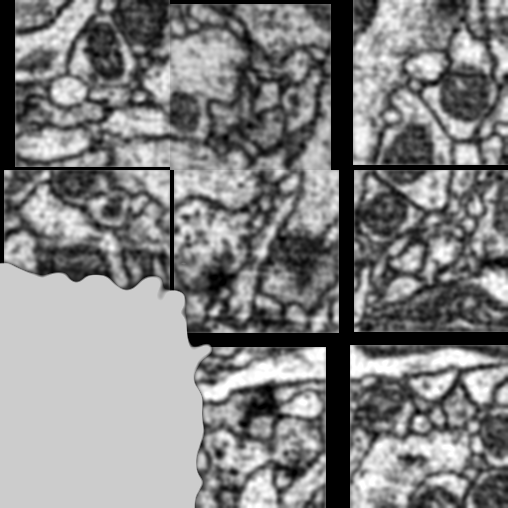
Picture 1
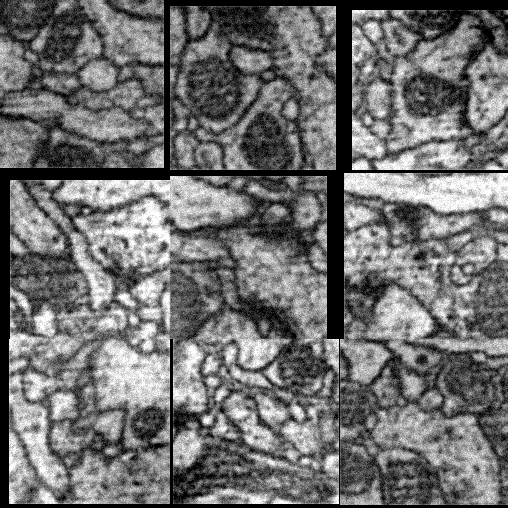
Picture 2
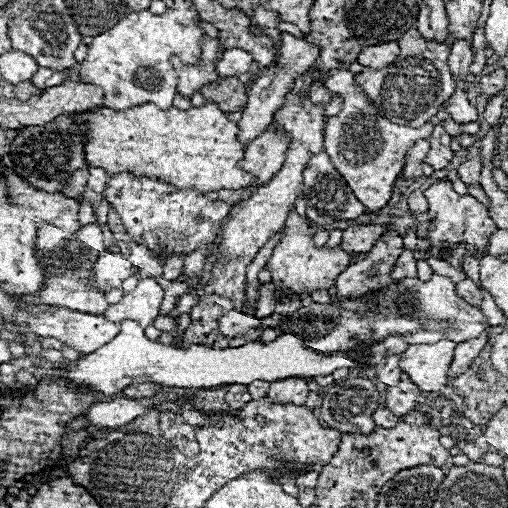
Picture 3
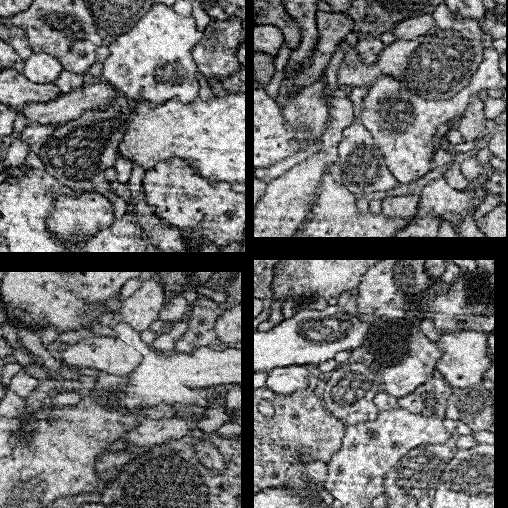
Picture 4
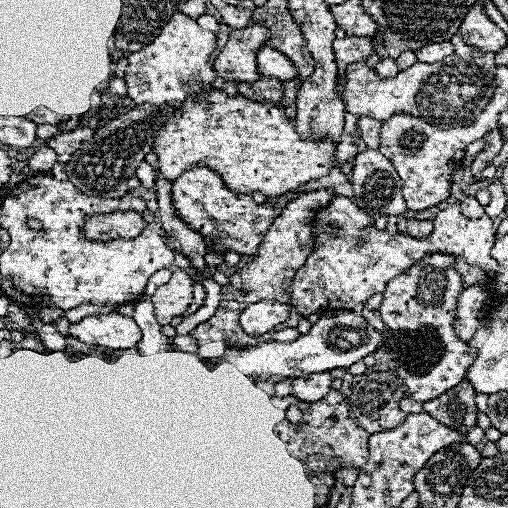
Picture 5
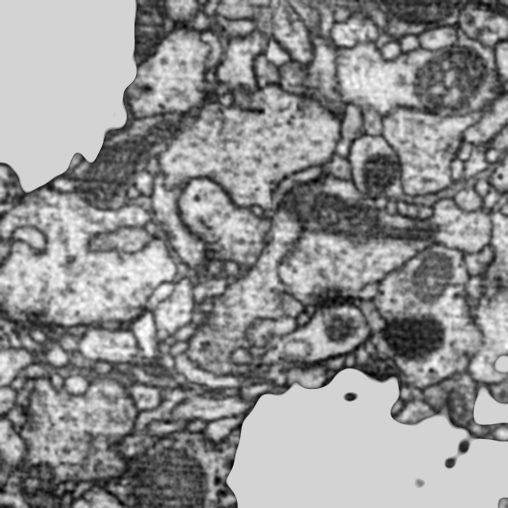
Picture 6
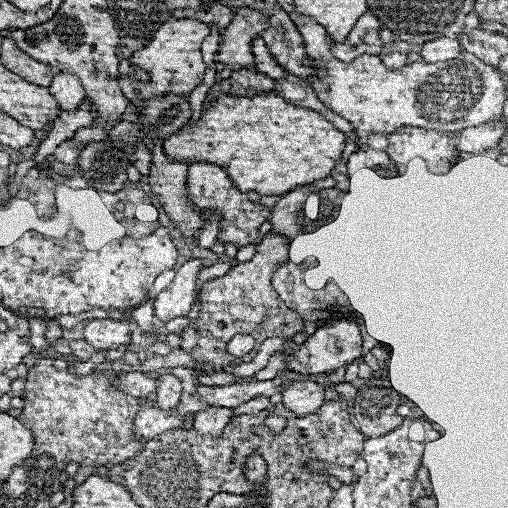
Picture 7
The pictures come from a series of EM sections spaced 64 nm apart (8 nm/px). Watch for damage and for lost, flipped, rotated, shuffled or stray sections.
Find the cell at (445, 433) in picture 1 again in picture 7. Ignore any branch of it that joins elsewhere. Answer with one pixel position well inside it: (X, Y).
(393, 460)

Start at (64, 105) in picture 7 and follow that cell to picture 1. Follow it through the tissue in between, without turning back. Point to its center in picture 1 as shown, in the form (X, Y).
(66, 91)

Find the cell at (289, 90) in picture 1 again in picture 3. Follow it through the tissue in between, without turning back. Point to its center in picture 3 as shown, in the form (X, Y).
(267, 95)

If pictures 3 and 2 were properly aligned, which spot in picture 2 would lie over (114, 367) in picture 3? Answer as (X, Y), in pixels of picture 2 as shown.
(183, 200)

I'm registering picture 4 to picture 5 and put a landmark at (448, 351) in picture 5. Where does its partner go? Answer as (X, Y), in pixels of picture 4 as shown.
(421, 347)

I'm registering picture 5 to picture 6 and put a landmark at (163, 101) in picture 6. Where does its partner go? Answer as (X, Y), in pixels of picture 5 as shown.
(163, 87)

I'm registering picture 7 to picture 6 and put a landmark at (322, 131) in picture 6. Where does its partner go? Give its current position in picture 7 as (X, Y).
(322, 145)

